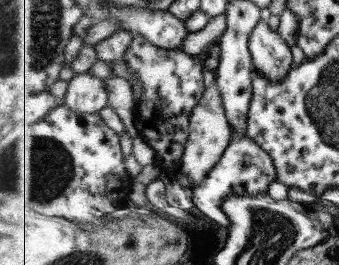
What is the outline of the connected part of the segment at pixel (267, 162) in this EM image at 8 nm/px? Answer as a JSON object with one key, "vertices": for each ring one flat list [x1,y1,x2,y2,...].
{"vertices":[[234,131,232,143,229,148,226,148,220,163,201,184,192,189,192,199,200,212,224,226,229,233,231,221,228,214,222,209,222,204,227,197,232,196,233,193,243,196,258,196,261,193,268,193,268,187,277,180,278,171,271,155,246,133]]}

